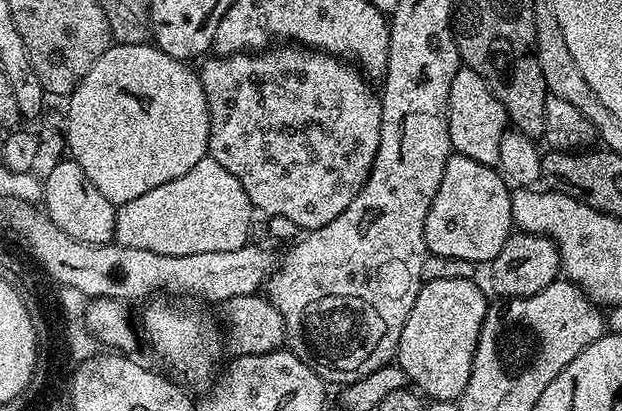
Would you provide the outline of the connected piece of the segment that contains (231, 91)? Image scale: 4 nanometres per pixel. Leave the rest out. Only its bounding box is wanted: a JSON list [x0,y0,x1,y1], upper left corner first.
[200,44,382,232]

